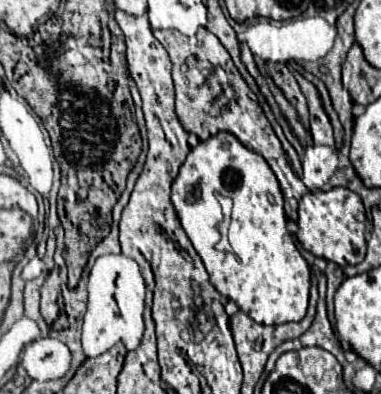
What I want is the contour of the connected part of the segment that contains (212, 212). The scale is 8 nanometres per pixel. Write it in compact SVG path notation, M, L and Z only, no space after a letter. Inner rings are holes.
M219 132L189 150L179 176L173 180L171 194L179 222L219 294L231 298L241 312L259 324L303 320L309 302L311 268L299 254L293 236L287 230L279 180L261 154L247 150L233 134ZM215 192L233 200L229 242L237 260L231 260L231 252L215 250L215 244L219 242L215 226L223 218Z

